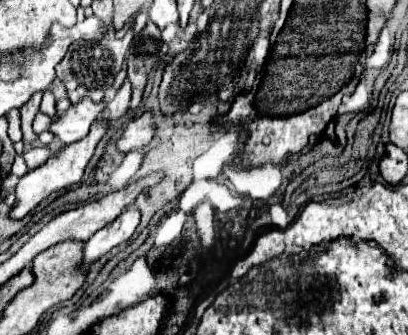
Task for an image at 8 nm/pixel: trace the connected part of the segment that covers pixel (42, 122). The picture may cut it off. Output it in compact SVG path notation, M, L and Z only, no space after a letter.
M39 111L34 118L32 128L39 135L41 132L49 129L51 122L52 119L48 115Z

